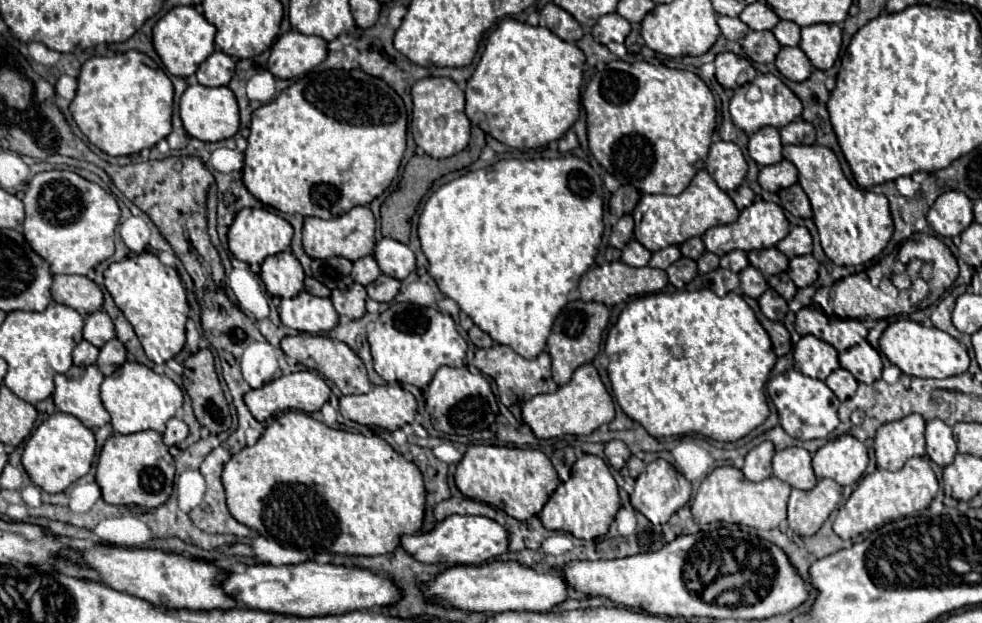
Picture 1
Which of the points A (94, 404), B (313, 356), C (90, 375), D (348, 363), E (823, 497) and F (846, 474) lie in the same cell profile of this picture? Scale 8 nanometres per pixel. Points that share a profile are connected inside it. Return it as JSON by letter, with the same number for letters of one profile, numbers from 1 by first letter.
{"A":1,"B":2,"C":1,"D":2,"E":3,"F":4}

